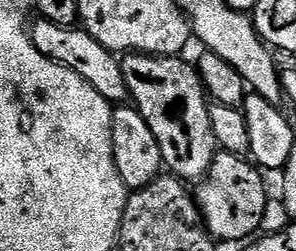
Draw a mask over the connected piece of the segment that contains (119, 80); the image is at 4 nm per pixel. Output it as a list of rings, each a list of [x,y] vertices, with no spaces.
[[[42,18],[36,19],[36,21],[36,24],[34,21],[33,27],[30,29],[31,40],[37,46],[37,50],[41,50],[41,54],[45,54],[45,58],[58,64],[64,64],[66,68],[71,68],[73,74],[85,78],[85,82],[89,82],[89,86],[93,86],[93,90],[97,90],[97,94],[101,94],[108,102],[123,102],[128,99],[123,65],[116,53],[101,46],[101,42],[97,42],[97,38],[93,38],[82,27],[57,26]]]

